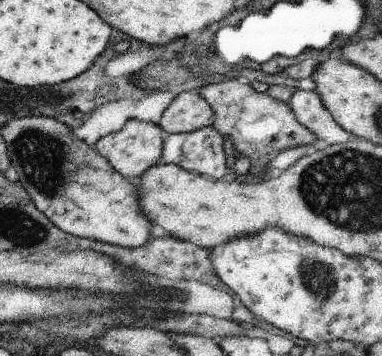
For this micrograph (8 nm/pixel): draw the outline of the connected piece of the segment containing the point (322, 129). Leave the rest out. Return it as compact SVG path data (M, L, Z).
M295 90L295 94L289 100L289 108L295 114L295 120L309 128L321 142L321 146L333 146L333 144L345 144L347 140L353 140L349 132L345 132L325 110L321 98L317 92L307 90Z

